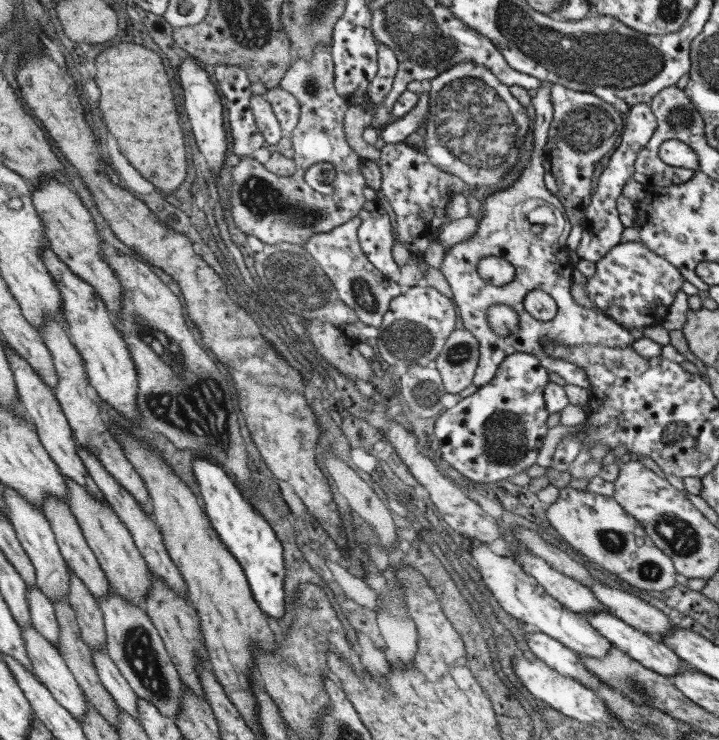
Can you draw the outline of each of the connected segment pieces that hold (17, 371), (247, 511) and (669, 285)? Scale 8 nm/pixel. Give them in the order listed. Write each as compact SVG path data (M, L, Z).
M8 343L5 344L5 351L15 378L19 400L24 408L24 412L28 414L29 418L35 424L37 435L41 440L42 446L46 449L46 452L48 452L51 459L58 465L59 471L63 475L71 478L75 483L82 485L91 494L91 497L96 497L100 502L106 502L103 492L88 474L87 468L84 466L82 459L78 456L77 442L73 437L73 430L51 386L48 386L42 381L32 366L16 353Z
M207 458L192 459L192 472L200 488L200 496L206 506L206 515L220 541L234 555L243 568L254 600L264 614L277 620L285 613L285 560L283 545L276 537L274 529L258 514L241 488L231 480L227 472Z
M627 241L617 244L596 262L596 268L596 274L588 278L584 285L591 298L593 309L627 329L643 329L646 326L662 324L674 302L676 292L682 288L682 283L685 281L678 267L639 242Z

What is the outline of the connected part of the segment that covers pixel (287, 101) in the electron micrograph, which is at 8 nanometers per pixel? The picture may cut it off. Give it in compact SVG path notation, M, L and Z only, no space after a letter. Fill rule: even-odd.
M281 87L268 89L263 97L272 106L281 128L292 132L298 124L301 111L298 100Z

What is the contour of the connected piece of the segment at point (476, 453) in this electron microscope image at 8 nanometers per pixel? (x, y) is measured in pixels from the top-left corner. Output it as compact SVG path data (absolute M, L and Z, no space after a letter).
M514 353L507 356L497 368L495 377L484 386L479 387L479 389L470 396L466 396L459 401L453 408L447 409L435 422L434 434L437 436L440 441L440 454L442 458L449 462L460 474L466 476L474 482L498 482L498 480L506 480L513 477L514 474L520 474L526 472L527 468L530 468L532 464L536 462L540 447L543 445L543 440L548 434L549 428L546 425L546 419L549 416L548 409L545 405L544 400L544 389L549 383L550 372L547 371L542 365L541 362L532 354Z

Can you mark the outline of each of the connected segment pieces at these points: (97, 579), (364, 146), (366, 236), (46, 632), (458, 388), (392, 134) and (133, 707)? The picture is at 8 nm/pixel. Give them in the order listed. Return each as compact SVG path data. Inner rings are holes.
M52 495L46 497L45 500L46 502L44 502L42 512L51 525L57 546L59 547L61 555L64 557L65 564L69 570L72 570L72 572L84 582L86 588L95 596L99 604L99 600L107 595L110 585L108 584L108 580L106 580L102 568L99 566L94 551L88 547L85 537L81 532L80 525L78 525L76 518L72 515L69 506L66 506L62 500Z
M363 104L350 105L344 120L345 137L352 150L362 159L378 164L381 152L375 145L368 144L362 136L364 129L369 126L368 114Z
M378 198L365 201L358 215L361 223L357 230L357 237L362 252L380 272L389 278L400 269L393 259L395 238L390 216L379 203Z
M26 585L26 598L29 604L31 625L60 652L59 624L55 617L53 603L38 585L33 587Z
M467 328L450 333L432 364L439 370L444 392L458 394L473 383L479 356L479 342Z
M424 90L419 94L418 105L414 107L414 111L410 111L402 118L395 118L381 127L381 137L385 140L385 144L403 142L407 136L418 130L422 120L426 120L430 114L429 98L428 90Z
M94 650L92 658L102 686L113 696L118 707L124 709L139 722L138 696L122 676L118 667L112 662L107 650Z

